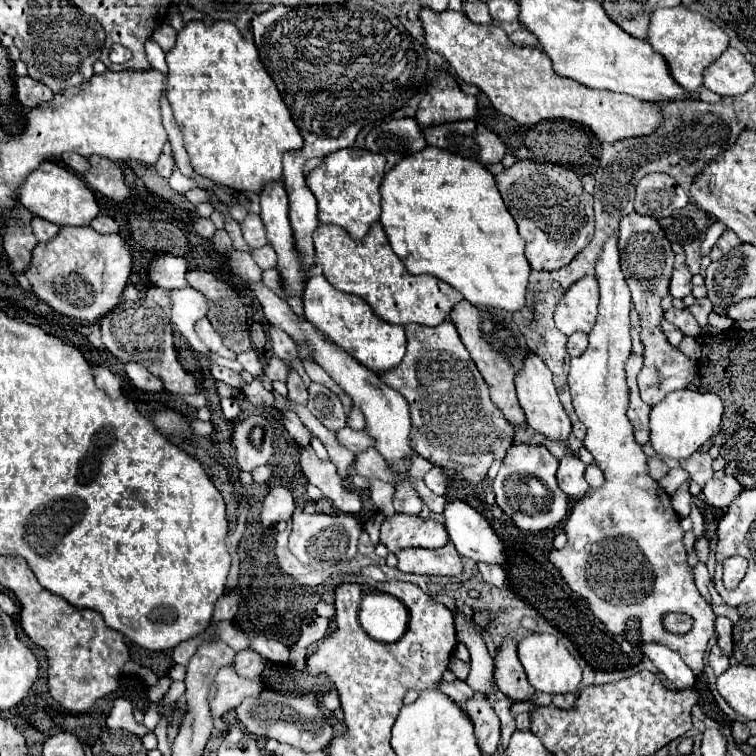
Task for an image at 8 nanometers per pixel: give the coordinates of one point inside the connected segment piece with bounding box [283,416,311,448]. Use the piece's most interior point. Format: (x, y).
(292, 423)

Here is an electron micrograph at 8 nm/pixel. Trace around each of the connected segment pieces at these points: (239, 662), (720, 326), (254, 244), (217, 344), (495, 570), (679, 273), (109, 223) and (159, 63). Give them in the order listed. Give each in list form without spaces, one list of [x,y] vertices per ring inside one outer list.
[[[241,650],[235,656],[235,670],[245,678],[259,678],[265,670],[265,660],[255,650]]]
[[[711,312],[708,316],[708,321],[717,330],[729,330],[733,326],[733,320],[731,318],[725,318],[725,316],[717,314],[717,312]]]
[[[247,214],[247,218],[241,224],[243,230],[243,238],[251,248],[261,248],[267,244],[267,236],[265,236],[265,224],[261,222],[259,214]]]
[[[201,318],[197,324],[195,324],[195,332],[197,336],[207,344],[207,348],[211,352],[215,352],[217,356],[223,356],[223,358],[235,358],[235,354],[221,342],[221,336],[213,330],[211,322],[207,318]]]
[[[481,562],[477,566],[479,566],[485,582],[489,582],[493,586],[499,586],[499,588],[505,588],[505,570],[501,566],[489,566],[485,562]]]
[[[681,266],[681,268],[675,268],[673,270],[673,276],[671,276],[671,286],[669,286],[669,292],[673,298],[685,298],[689,296],[693,290],[693,284],[691,284],[691,272],[687,266]]]
[[[97,216],[97,218],[91,222],[91,226],[93,226],[97,232],[101,232],[101,234],[119,232],[119,226],[117,226],[117,222],[115,222],[113,218],[109,218],[109,216]]]
[[[147,40],[145,42],[145,54],[147,60],[151,64],[153,70],[161,70],[163,76],[167,76],[167,64],[165,64],[165,52],[161,50],[161,46],[155,40]]]

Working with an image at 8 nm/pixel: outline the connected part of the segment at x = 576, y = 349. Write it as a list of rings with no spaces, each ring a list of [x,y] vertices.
[[[575,332],[573,336],[569,336],[569,342],[567,342],[567,352],[569,356],[581,356],[587,348],[587,336],[583,332]]]

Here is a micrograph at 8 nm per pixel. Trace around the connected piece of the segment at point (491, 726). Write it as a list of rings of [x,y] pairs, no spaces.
[[[475,694],[467,704],[465,710],[475,726],[477,734],[477,746],[483,754],[497,754],[499,738],[501,738],[501,728],[499,728],[499,718],[493,712],[493,706],[483,694]]]

